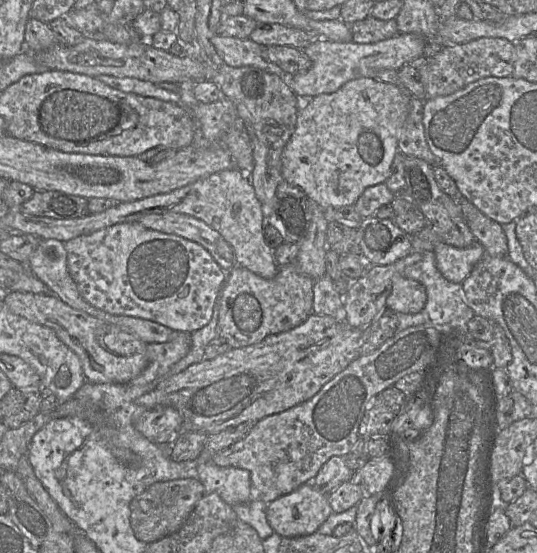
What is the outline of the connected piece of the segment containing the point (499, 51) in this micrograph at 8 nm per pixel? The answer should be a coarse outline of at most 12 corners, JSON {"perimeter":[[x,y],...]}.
{"perimeter":[[481,37],[414,64],[426,98],[509,77],[513,42]]}

